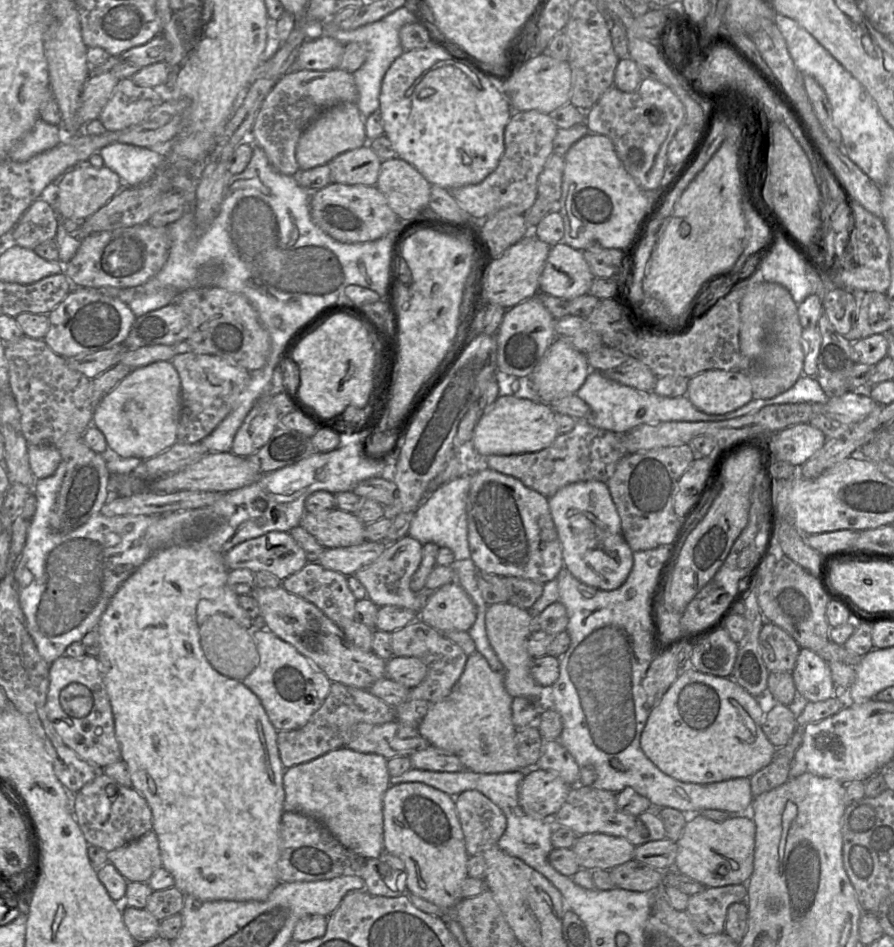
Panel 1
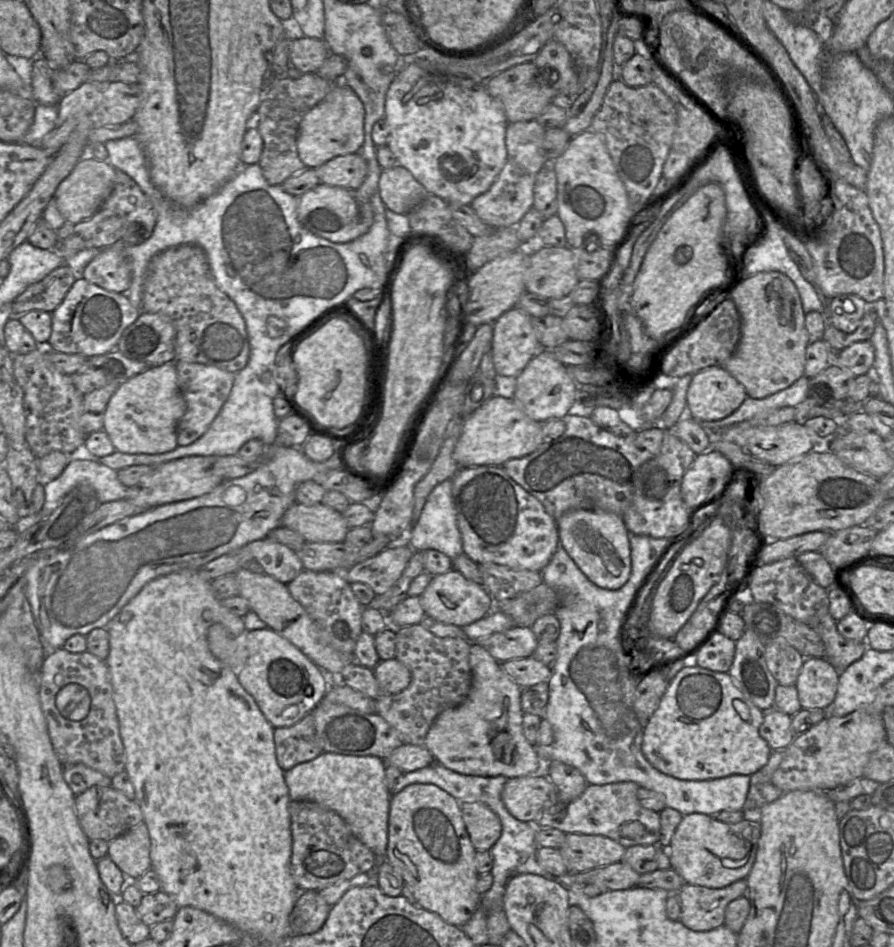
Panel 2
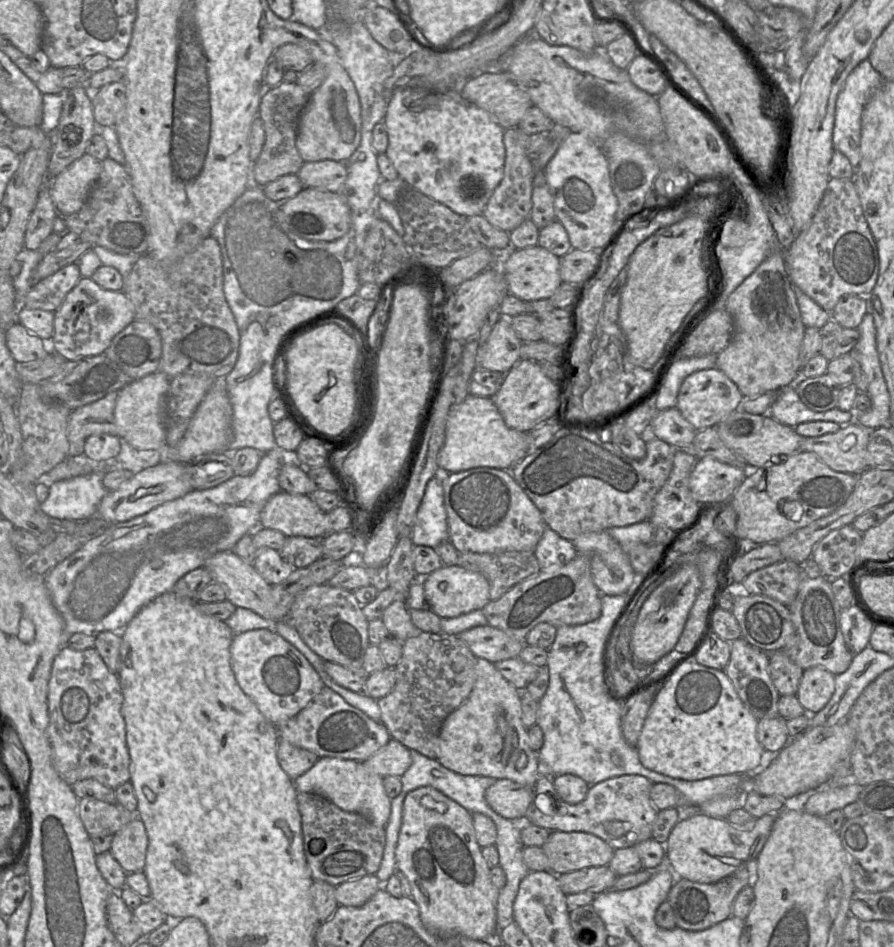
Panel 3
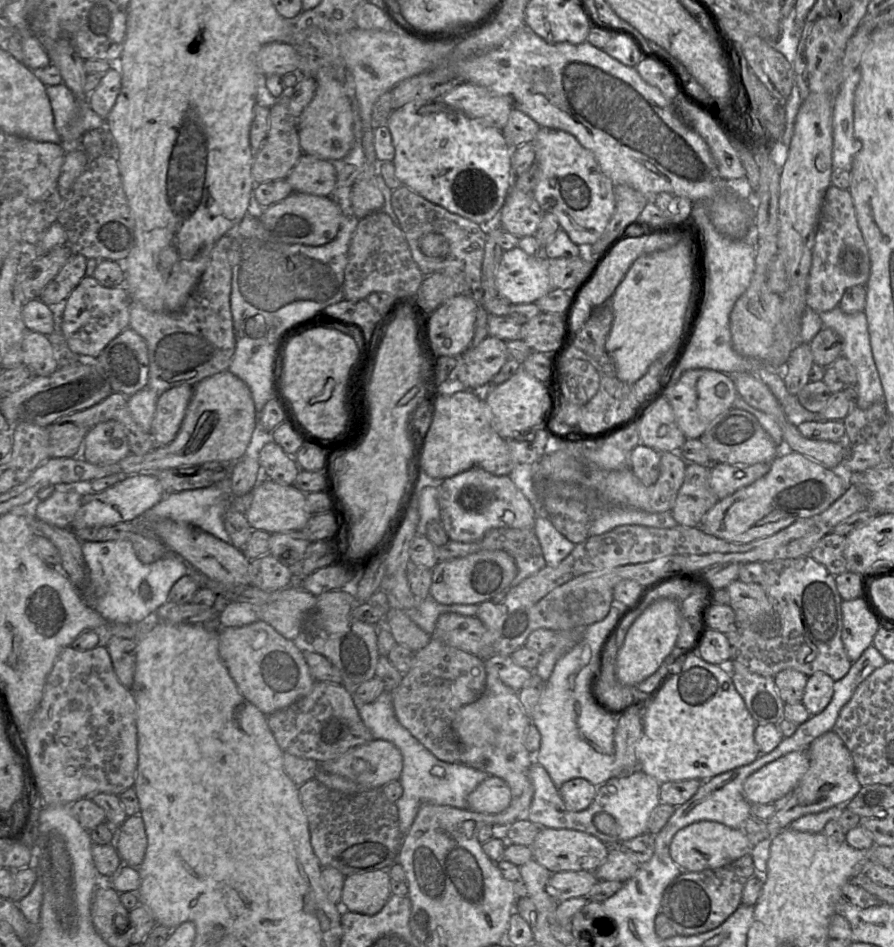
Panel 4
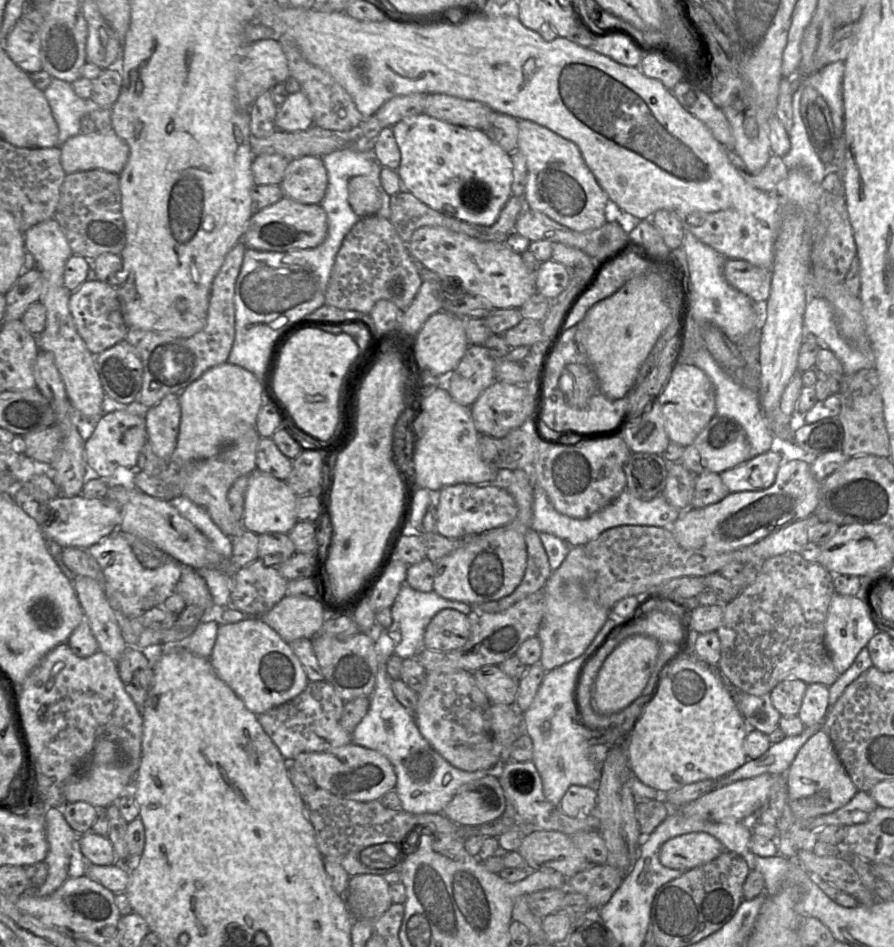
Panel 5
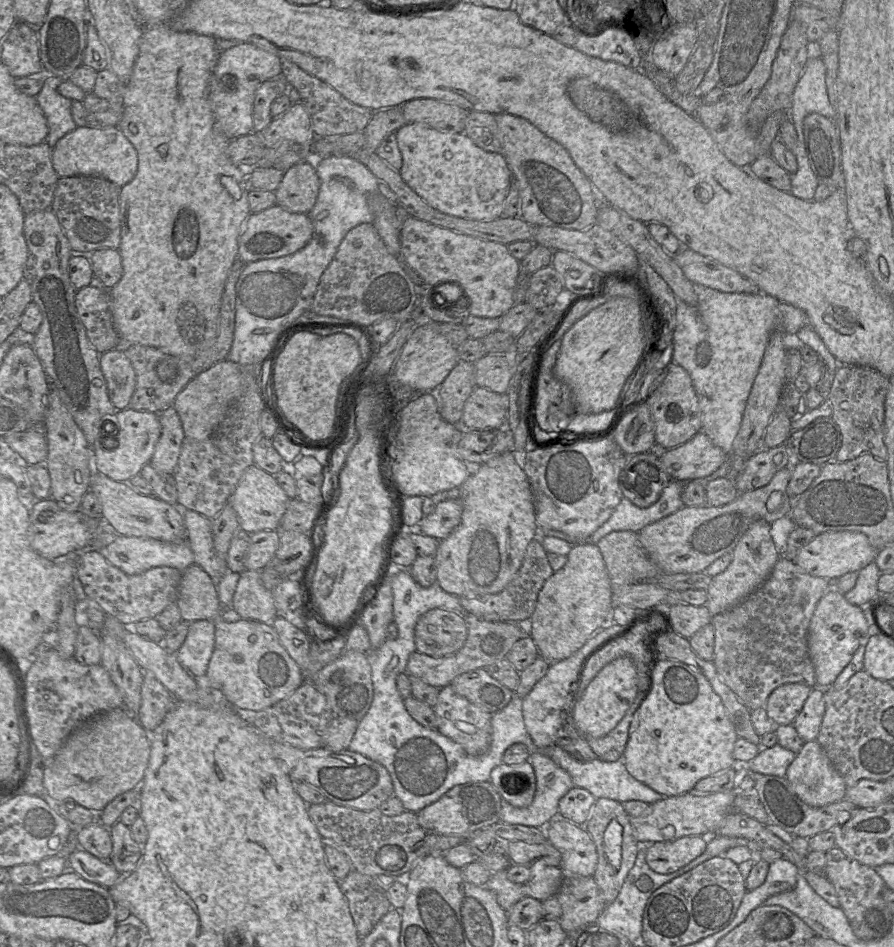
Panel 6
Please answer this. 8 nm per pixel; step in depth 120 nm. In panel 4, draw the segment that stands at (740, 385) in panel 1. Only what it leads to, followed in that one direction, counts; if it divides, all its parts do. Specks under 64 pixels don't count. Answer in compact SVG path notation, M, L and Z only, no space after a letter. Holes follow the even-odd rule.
M711 369L685 371L664 396L670 403L678 427L686 439L699 439L718 416L733 408L738 393L730 374Z

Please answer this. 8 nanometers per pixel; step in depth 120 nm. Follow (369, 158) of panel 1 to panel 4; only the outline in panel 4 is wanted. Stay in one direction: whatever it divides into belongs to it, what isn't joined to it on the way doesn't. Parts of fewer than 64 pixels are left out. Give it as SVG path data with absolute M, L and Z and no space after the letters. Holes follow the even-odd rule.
M302 153L285 179L293 192L330 196L336 185L337 173L329 161Z

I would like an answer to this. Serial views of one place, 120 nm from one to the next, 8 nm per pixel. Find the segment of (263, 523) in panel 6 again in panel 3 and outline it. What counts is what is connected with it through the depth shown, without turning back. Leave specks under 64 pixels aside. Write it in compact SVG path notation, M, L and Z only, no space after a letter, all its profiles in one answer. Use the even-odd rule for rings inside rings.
M280 491L272 496L260 514L260 527L278 530L286 537L323 538L330 533L328 514L323 512L310 495L288 494Z

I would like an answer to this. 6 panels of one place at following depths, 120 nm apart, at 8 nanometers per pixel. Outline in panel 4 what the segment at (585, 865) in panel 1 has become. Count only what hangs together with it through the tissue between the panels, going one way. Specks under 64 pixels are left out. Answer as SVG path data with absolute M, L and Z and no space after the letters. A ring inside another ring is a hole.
M541 828L530 846L533 860L551 873L564 871L595 871L607 858L609 847L597 837L569 829Z

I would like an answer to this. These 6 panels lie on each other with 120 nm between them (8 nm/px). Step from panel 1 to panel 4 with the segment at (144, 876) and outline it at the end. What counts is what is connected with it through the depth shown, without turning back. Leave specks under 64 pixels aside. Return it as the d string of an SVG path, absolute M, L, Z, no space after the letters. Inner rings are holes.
M127 816L121 826L115 829L114 846L123 865L138 868L145 856L147 835L142 817Z

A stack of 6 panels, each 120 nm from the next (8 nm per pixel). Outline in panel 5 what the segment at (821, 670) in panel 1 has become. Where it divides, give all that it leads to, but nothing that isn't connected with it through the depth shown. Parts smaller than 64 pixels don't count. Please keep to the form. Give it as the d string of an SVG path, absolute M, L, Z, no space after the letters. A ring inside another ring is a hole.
M821 683L807 685L798 717L805 727L825 721L829 712L829 687Z

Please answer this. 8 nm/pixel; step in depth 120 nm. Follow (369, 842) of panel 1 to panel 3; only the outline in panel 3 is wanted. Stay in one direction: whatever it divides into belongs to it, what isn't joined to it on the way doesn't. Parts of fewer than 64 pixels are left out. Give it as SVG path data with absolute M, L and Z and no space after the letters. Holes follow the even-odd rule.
M333 757L319 758L307 772L293 780L298 792L316 793L346 812L358 813L375 826L385 828L391 813L391 799L384 790L383 778L364 762Z

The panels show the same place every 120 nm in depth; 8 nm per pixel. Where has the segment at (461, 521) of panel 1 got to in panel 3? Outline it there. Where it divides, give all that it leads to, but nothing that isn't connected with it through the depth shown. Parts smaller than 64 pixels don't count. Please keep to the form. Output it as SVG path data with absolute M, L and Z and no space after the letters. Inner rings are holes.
M442 474L435 476L427 484L411 533L411 540L415 546L431 548L449 540Z

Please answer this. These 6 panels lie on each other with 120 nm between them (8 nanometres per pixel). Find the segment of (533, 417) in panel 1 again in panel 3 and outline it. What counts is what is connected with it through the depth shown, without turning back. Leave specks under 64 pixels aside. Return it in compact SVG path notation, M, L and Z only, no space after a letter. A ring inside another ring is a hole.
M468 396L451 410L445 442L438 454L440 474L457 473L473 468L490 467L511 470L530 452L528 432L509 428L492 398Z

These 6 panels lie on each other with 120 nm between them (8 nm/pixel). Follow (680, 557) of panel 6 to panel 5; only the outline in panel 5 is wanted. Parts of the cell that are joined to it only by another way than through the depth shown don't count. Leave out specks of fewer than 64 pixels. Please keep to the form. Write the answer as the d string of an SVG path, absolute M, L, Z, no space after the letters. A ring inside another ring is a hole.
M792 460L782 464L776 473L774 483L767 489L730 493L720 502L703 508L689 508L669 527L677 543L685 549L710 549L725 553L751 545L790 524L811 516L817 505L820 482L810 471L809 463Z

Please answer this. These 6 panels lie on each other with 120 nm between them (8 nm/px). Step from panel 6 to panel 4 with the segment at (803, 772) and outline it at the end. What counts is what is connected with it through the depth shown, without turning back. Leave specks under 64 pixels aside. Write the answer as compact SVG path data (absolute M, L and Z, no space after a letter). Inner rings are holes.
M832 730L815 738L808 746L809 767L798 785L778 806L777 811L766 821L772 840L794 820L827 810L837 805L845 805L861 789L856 777L854 763L849 750L841 738Z

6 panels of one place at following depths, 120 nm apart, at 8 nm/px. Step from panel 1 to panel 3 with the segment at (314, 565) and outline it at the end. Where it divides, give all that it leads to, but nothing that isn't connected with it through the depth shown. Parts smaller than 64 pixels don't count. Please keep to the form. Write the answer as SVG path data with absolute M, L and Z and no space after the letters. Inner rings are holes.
M328 583L313 585L299 592L289 610L287 621L308 647L324 661L334 662L352 671L362 671L368 639L368 620L354 592Z

